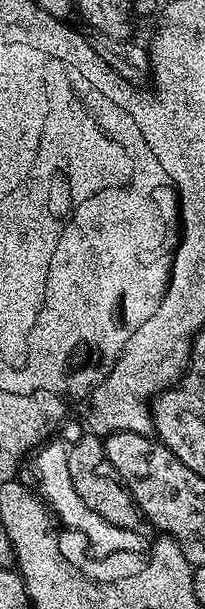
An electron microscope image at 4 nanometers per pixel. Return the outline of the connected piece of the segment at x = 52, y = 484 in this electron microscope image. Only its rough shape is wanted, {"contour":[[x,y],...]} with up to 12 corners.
{"contour":[[54,439],[32,461],[42,493],[99,561],[142,553],[143,536],[106,521],[76,493],[67,446]]}

